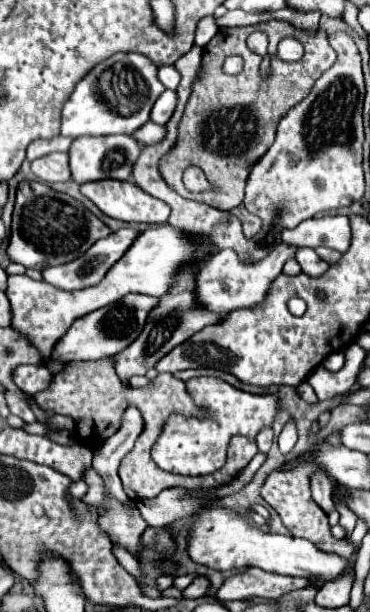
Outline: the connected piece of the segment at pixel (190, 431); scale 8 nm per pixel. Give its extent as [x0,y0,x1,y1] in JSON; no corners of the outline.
[152,376,280,474]

